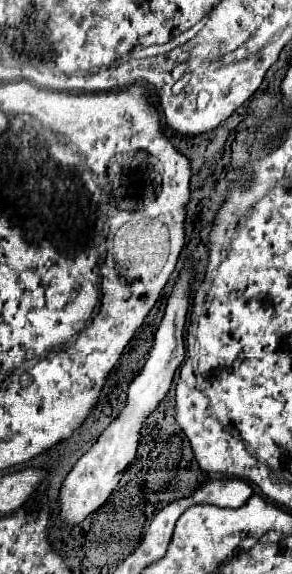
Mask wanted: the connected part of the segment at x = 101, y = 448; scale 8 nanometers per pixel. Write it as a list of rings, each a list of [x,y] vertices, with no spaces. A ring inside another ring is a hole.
[[[187,263],[185,269],[181,271],[181,277],[179,277],[179,281],[177,281],[177,285],[169,297],[165,317],[163,317],[157,333],[155,333],[155,345],[149,353],[149,359],[147,359],[143,371],[129,385],[127,405],[125,405],[123,413],[101,433],[97,443],[75,463],[75,467],[65,477],[61,491],[59,491],[57,529],[69,531],[69,529],[77,527],[81,521],[85,521],[87,515],[97,511],[107,501],[107,497],[117,487],[117,483],[121,481],[127,465],[133,461],[135,451],[137,451],[137,443],[139,443],[139,431],[143,427],[143,419],[167,395],[171,381],[173,381],[173,373],[181,365],[181,361],[185,359],[183,327],[185,327],[185,315],[187,315],[187,307],[189,307],[189,281],[191,281],[191,263]]]

